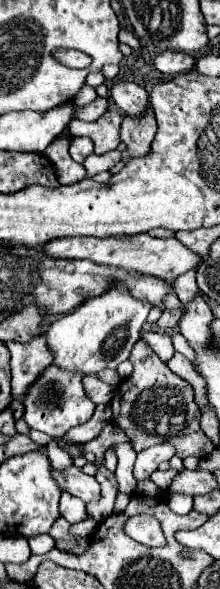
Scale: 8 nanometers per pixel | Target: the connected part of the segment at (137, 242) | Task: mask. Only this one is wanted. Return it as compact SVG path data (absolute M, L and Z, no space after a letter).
M134 234L134 236L110 236L110 238L92 238L92 236L72 236L72 238L60 238L44 244L44 252L52 258L90 258L96 264L124 268L130 272L140 274L152 274L164 280L174 280L176 276L188 272L194 268L200 258L192 250L188 250L182 242L176 238L152 238L148 234Z

